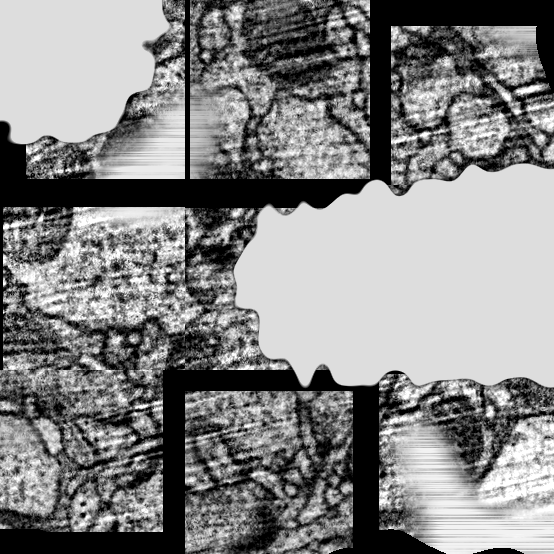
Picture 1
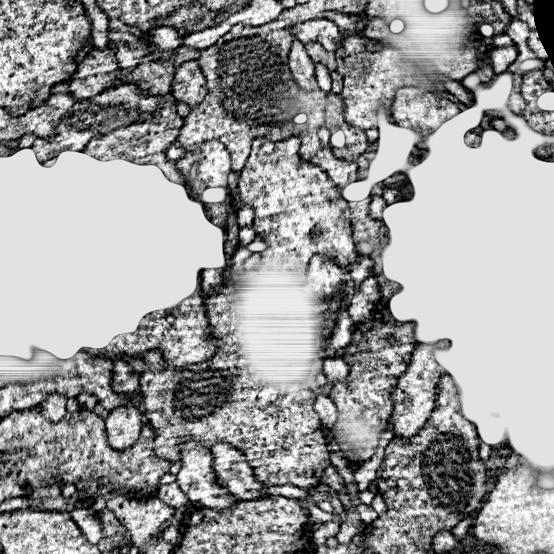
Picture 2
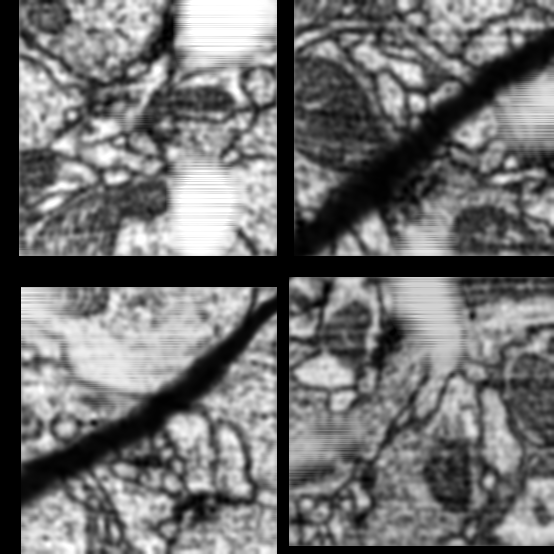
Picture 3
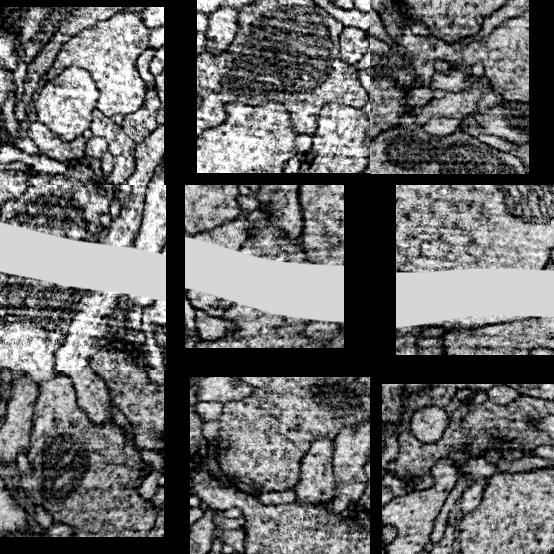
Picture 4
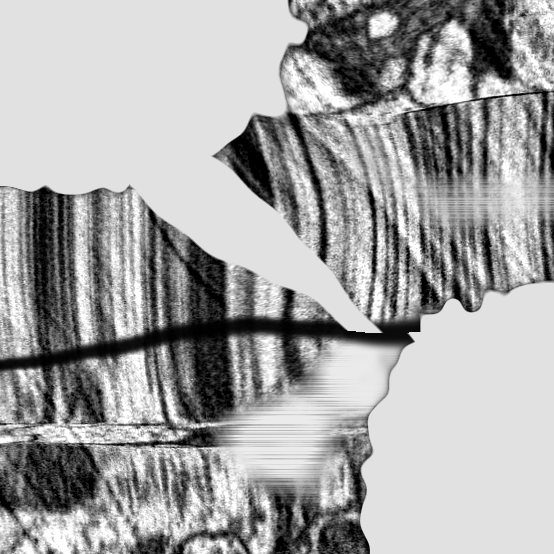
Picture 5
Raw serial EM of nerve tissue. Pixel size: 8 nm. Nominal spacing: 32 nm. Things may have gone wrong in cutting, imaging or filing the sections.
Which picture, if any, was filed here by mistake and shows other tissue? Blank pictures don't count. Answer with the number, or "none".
5

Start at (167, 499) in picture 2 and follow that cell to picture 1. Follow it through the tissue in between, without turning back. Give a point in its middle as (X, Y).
(141, 422)

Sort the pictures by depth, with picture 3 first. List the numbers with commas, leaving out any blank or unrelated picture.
3, 4, 2, 1

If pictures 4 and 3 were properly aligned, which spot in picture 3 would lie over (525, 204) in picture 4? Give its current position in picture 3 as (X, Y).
(87, 299)

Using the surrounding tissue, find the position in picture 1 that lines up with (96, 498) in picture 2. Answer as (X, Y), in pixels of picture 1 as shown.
(59, 410)

